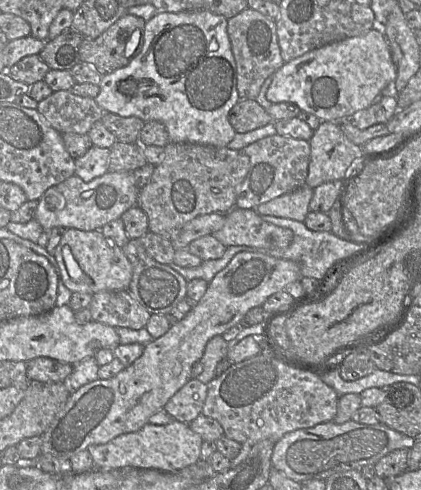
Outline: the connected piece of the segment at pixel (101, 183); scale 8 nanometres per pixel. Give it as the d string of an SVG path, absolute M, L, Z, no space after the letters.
M107 171L90 182L72 175L43 193L38 200L34 218L44 230L51 230L54 227L82 231L101 230L105 224L120 218L125 211L136 205L139 190L130 171Z

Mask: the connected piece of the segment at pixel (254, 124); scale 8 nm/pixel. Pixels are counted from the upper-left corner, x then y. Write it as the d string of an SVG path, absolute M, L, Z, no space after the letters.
M240 99L229 111L228 120L237 133L246 133L274 121L255 99Z

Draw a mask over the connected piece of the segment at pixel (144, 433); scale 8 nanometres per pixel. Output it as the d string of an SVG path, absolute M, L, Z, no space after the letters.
M173 420L166 425L145 424L136 432L119 435L106 444L91 445L90 453L94 469L155 469L162 472L178 472L200 459L203 439L189 424Z

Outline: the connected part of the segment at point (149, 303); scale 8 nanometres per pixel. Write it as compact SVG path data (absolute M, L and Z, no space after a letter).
M130 239L122 248L132 266L130 295L150 314L167 314L187 297L187 281L169 265L161 264L145 251L140 239Z

